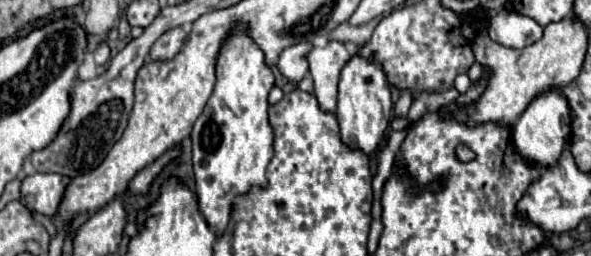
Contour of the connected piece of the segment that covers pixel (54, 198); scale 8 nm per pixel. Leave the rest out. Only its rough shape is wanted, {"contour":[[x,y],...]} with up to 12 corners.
{"contour":[[33,173],[21,181],[19,201],[51,217],[71,179]]}

